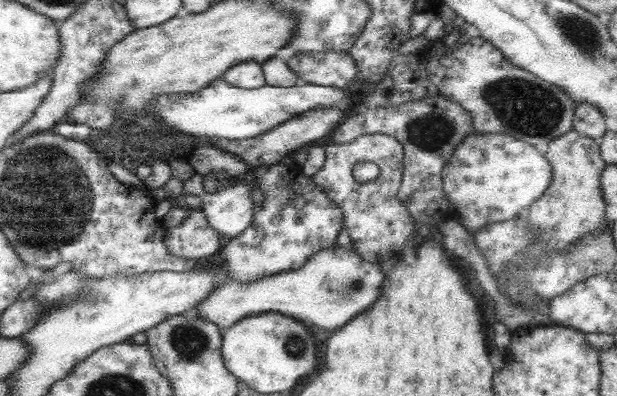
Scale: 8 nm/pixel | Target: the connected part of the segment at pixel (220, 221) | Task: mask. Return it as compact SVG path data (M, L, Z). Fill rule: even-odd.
M197 175L192 176L190 179L183 181L183 196L199 196L202 200L201 210L205 214L207 223L217 231L217 234L223 237L224 241L236 238L243 230L247 229L253 221L253 213L257 210L258 206L253 202L251 182L247 183L245 179L239 182L233 181L225 189L216 191L215 193L206 193L203 190L203 183Z

